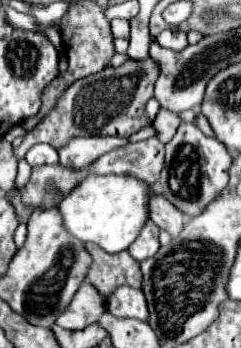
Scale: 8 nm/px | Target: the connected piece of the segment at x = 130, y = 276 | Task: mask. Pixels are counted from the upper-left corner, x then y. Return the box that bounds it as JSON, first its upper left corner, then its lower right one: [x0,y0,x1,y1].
[86,244,142,296]

